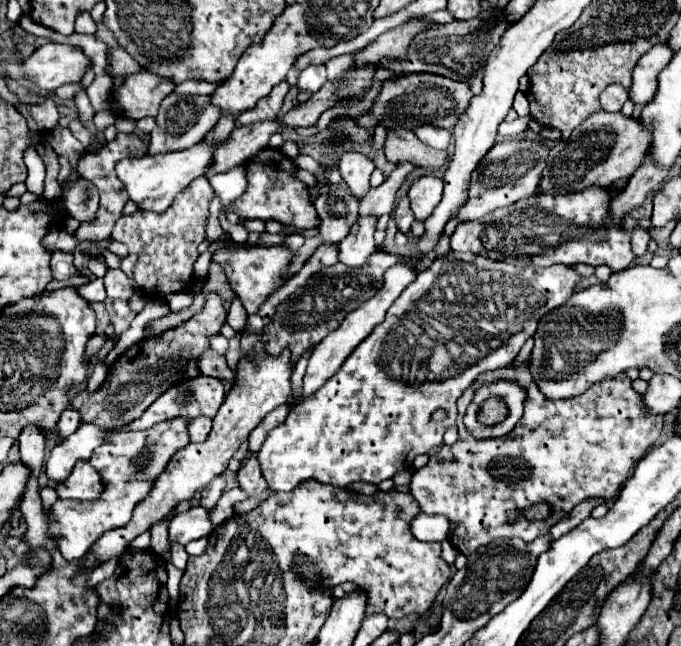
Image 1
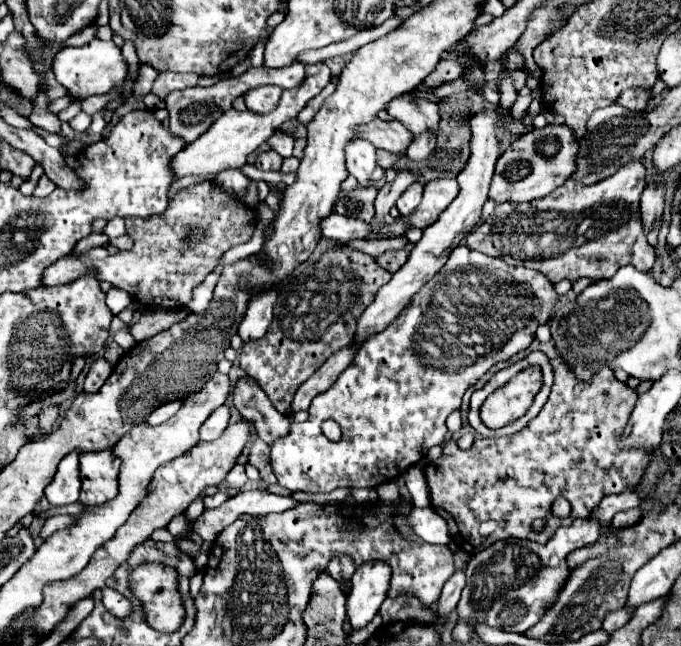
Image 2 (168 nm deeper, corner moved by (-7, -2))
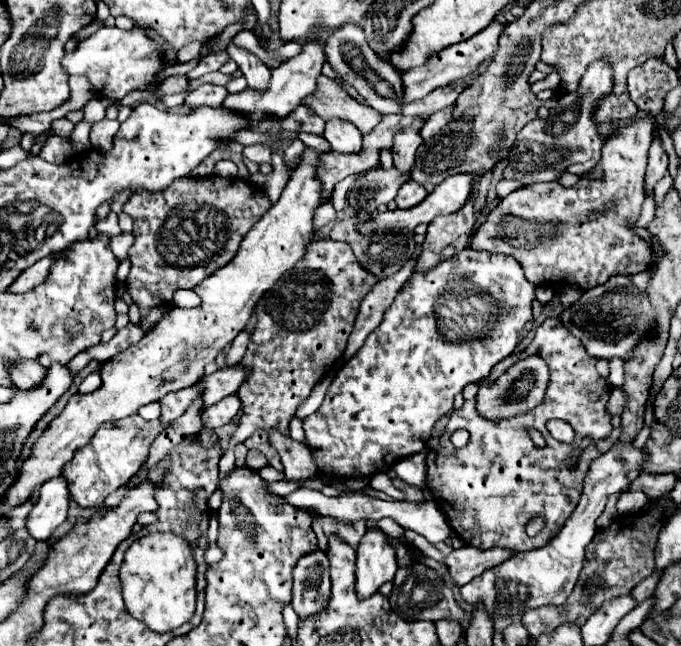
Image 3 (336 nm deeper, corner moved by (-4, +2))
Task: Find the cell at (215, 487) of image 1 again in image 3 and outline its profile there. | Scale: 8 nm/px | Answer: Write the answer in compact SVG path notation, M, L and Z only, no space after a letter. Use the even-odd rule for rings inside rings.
M249 450L245 464L247 464L249 468L253 468L253 470L261 470L261 468L269 466L269 460L267 460L265 454L261 454L261 452L257 452L257 450Z

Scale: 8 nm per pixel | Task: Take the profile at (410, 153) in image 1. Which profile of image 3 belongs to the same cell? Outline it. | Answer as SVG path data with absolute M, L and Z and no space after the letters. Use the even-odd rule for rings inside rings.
M327 76L317 78L317 88L313 96L307 96L303 104L323 120L329 120L333 116L351 120L361 130L361 134L367 134L381 120L381 114L377 110L359 104L335 80Z

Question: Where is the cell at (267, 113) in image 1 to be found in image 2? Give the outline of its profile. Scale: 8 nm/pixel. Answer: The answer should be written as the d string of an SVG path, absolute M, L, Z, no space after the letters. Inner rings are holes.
M264 86L264 88L254 88L246 92L246 106L254 114L268 114L276 108L278 100L282 96L280 86Z

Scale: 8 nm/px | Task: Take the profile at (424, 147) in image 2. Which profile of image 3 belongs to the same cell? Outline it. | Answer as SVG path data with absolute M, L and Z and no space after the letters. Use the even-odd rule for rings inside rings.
M449 106L449 108L445 108L445 110L439 110L439 112L431 114L431 116L427 118L427 122L425 122L425 128L421 130L423 140L433 138L433 136L451 120L451 114L453 114L453 106Z

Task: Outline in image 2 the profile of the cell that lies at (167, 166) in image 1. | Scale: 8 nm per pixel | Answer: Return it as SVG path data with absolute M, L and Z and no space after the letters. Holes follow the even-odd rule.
M312 64L306 68L306 80L304 84L300 84L300 88L292 88L292 90L284 90L284 96L280 98L280 104L276 110L272 110L268 116L252 116L252 112L238 112L238 110L228 110L224 112L224 116L220 116L220 120L216 120L216 124L212 124L208 128L208 132L204 132L198 140L194 140L192 144L188 144L184 150L180 150L172 160L170 160L170 170L176 178L184 178L184 176L212 176L218 174L226 168L242 168L248 160L248 156L262 144L266 142L284 122L292 120L298 116L300 108L304 108L304 104L320 94L320 90L330 82L332 74L330 68L326 64Z

